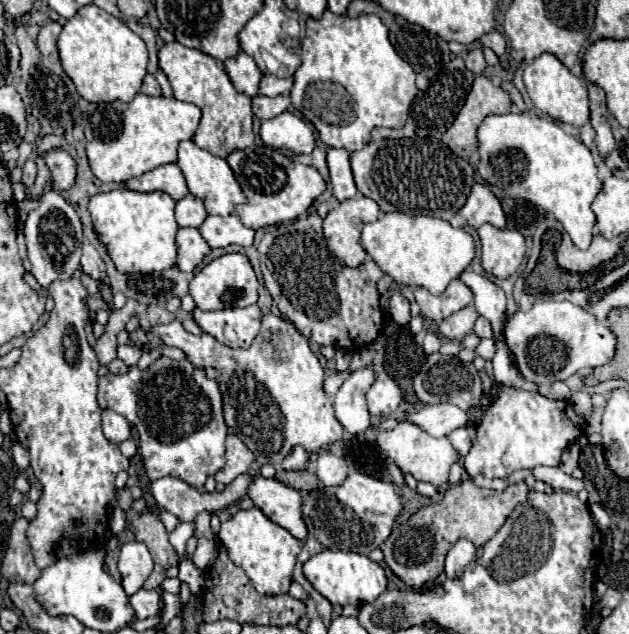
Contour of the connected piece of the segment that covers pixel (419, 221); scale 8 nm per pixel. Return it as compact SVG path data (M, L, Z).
M382 212L376 222L366 224L362 228L360 244L378 268L398 286L422 286L432 294L442 294L474 258L474 240L464 228L454 228L450 222L440 218L408 216L402 212Z

